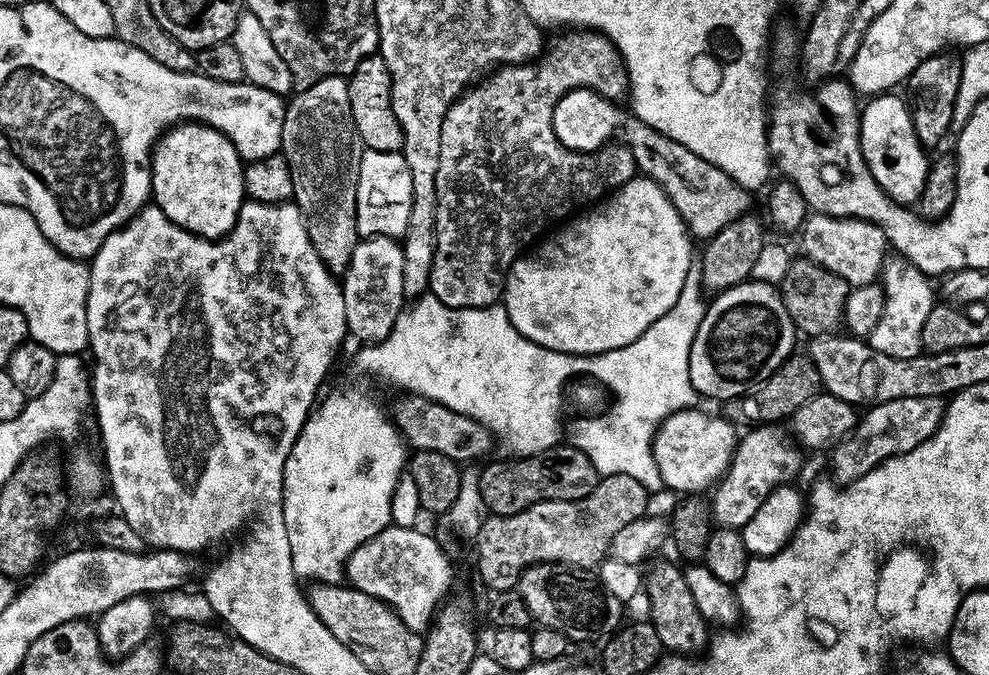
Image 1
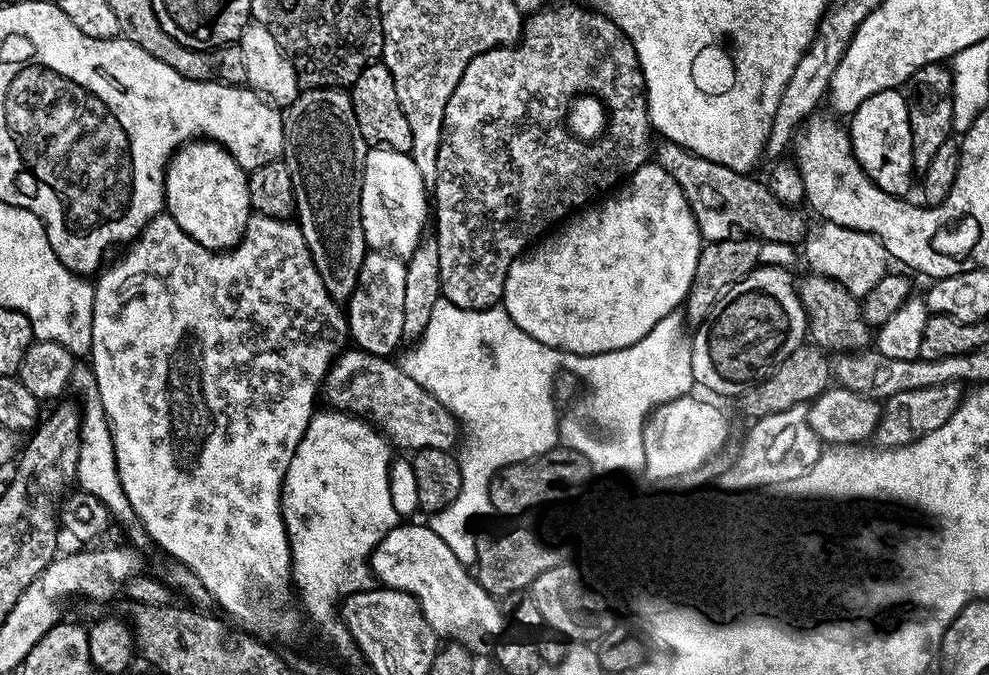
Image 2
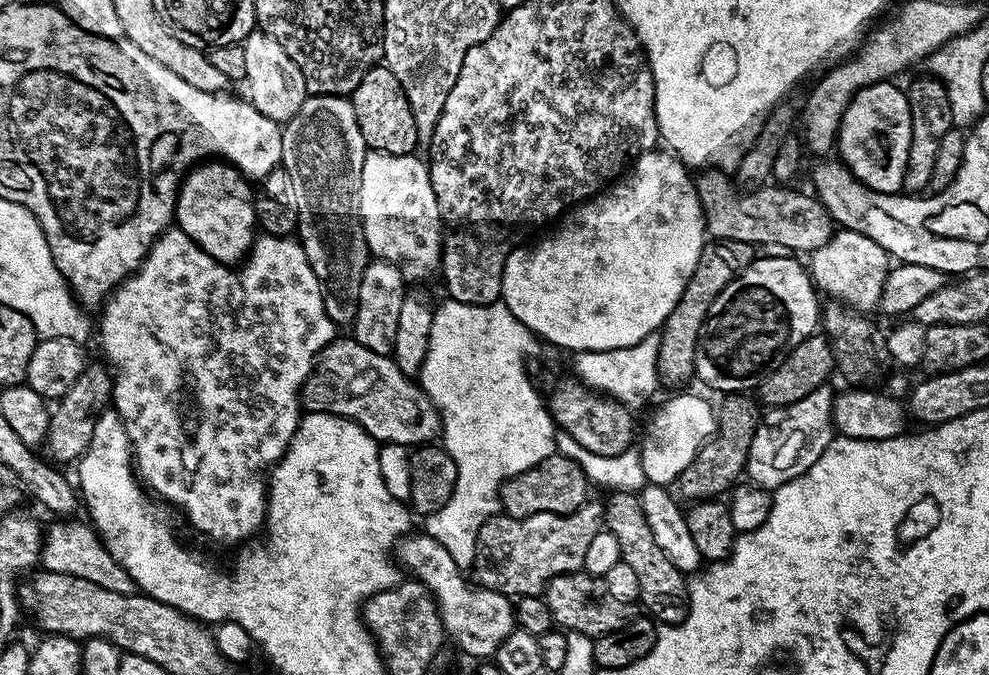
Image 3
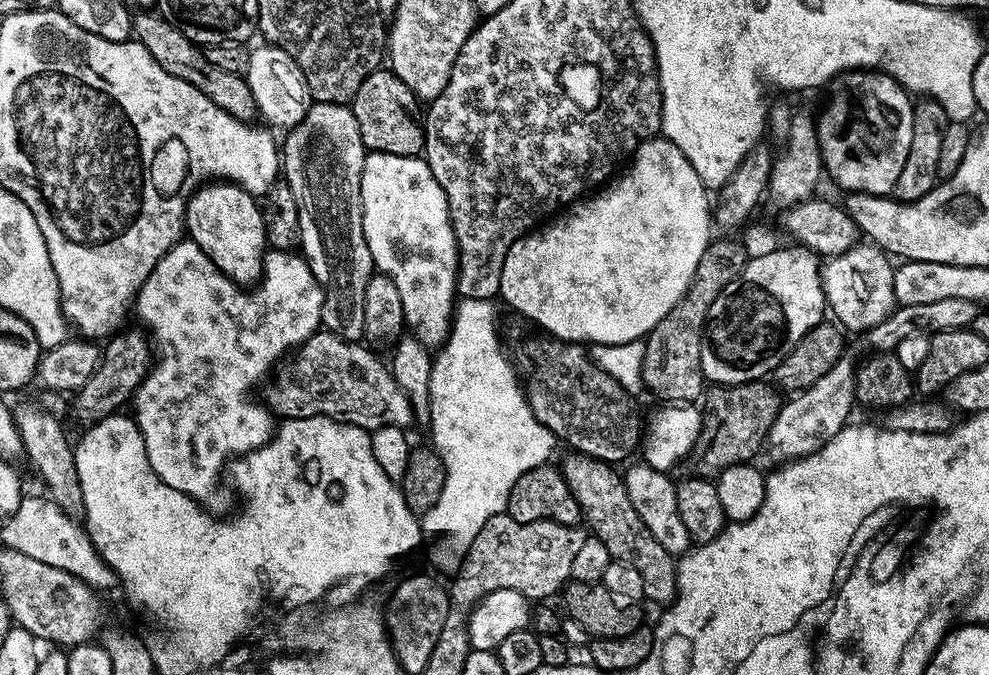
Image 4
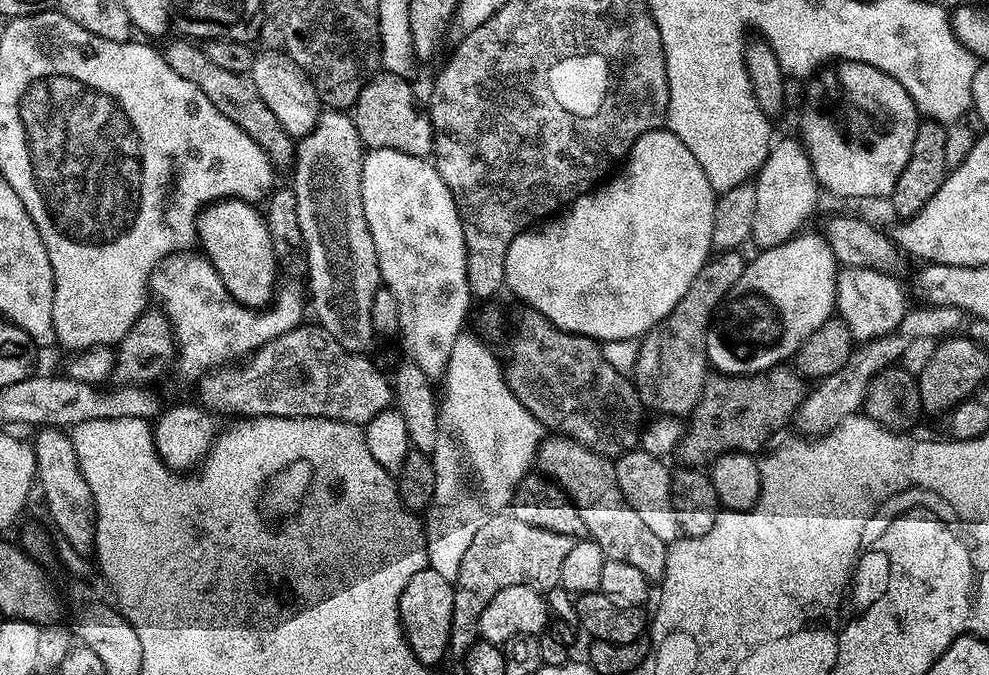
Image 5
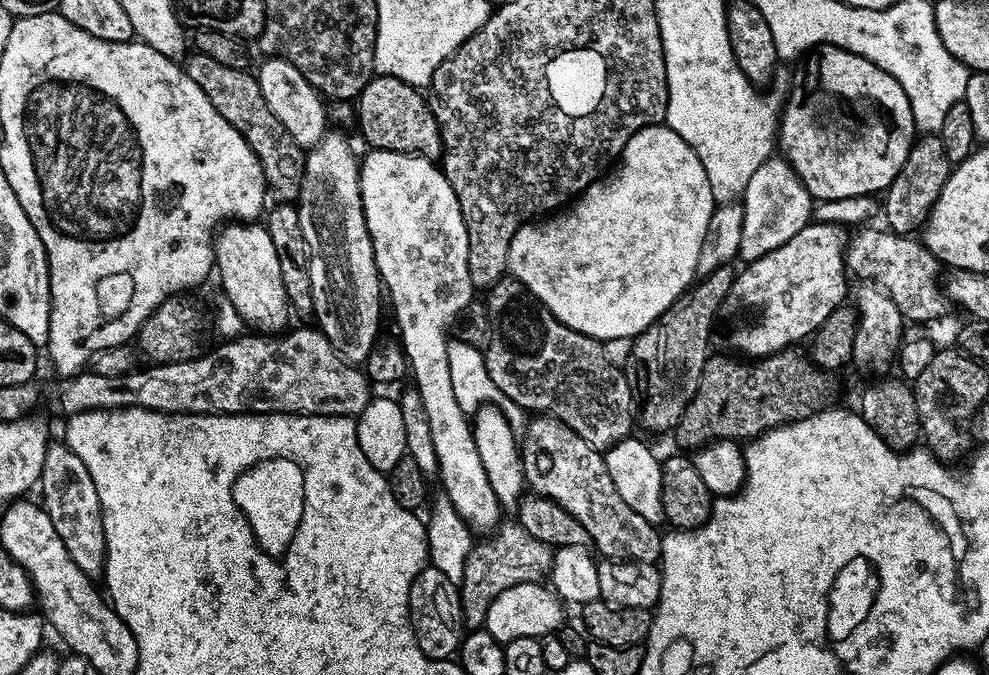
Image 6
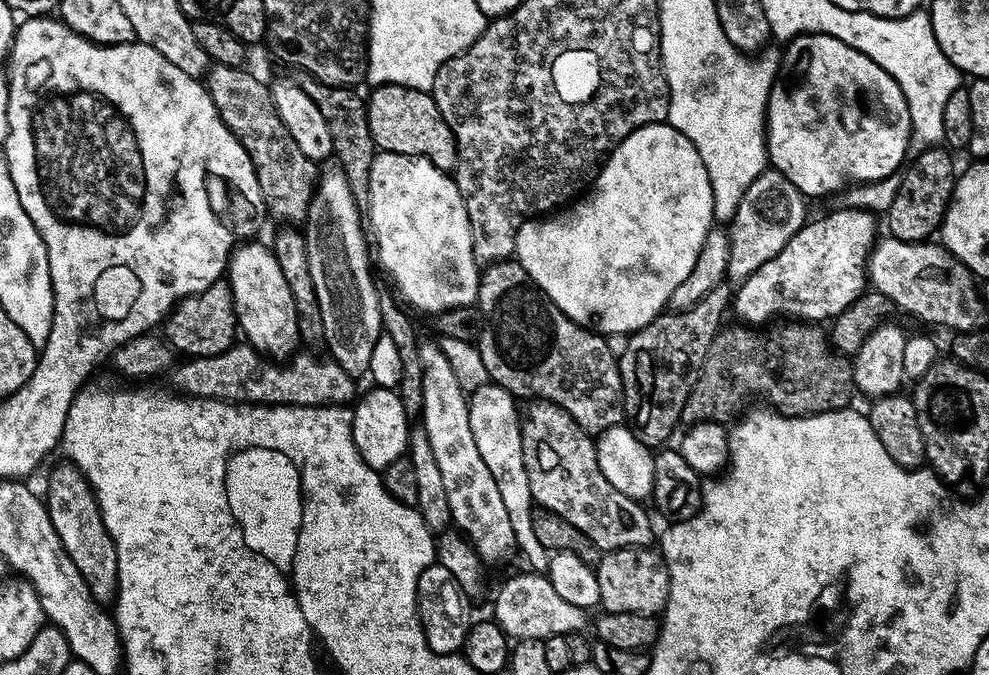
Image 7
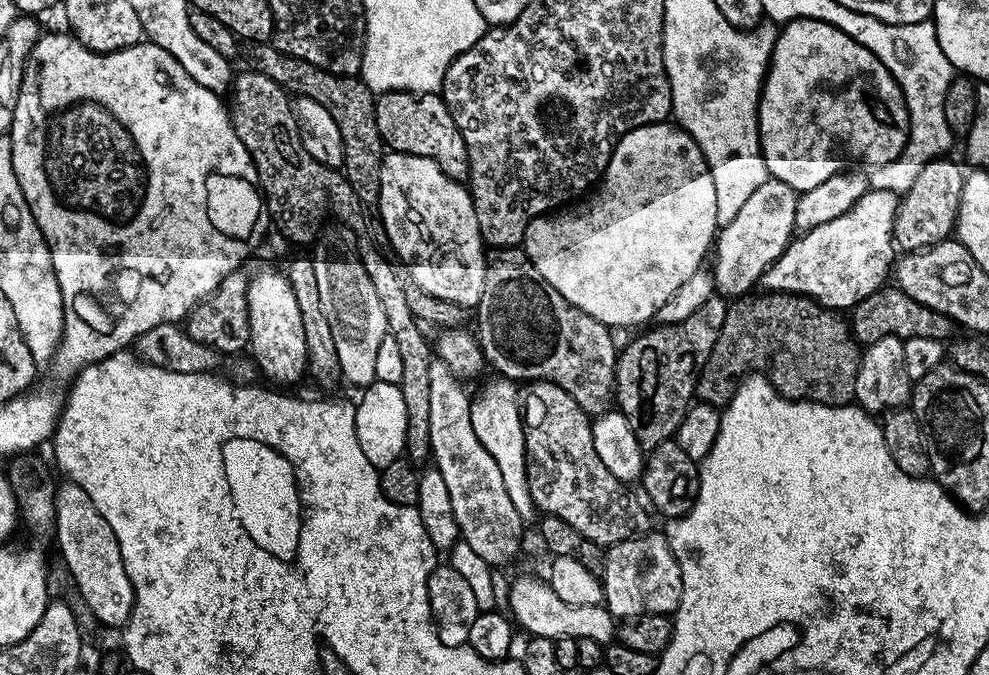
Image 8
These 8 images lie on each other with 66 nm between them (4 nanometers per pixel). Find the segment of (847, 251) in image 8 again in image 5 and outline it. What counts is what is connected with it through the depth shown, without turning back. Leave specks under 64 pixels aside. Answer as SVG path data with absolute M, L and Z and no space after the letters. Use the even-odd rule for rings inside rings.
M808 232L805 236L796 234L791 239L785 241L784 244L775 245L772 248L766 248L757 251L756 257L749 259L744 265L744 273L742 278L738 278L738 282L734 282L734 286L730 289L724 300L712 313L712 318L708 322L706 330L706 338L704 339L704 349L706 350L706 358L713 373L721 376L753 376L759 372L765 372L771 368L783 365L785 362L791 361L796 355L798 346L802 346L802 342L806 342L806 338L810 338L810 334L814 334L814 330L818 330L818 326L822 326L822 322L826 322L828 317L833 315L836 307L836 277L838 275L838 265L834 254L830 250L830 246L824 241L823 235Z

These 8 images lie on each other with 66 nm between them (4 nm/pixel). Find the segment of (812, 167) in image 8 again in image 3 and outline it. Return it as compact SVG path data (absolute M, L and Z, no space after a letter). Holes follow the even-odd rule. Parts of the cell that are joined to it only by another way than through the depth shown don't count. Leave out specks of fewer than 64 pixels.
M881 82L872 85L866 85L864 88L858 89L858 91L852 96L852 100L845 108L845 112L842 114L841 124L839 132L835 136L835 147L839 150L839 159L847 168L854 173L860 181L867 186L867 188L873 188L875 192L891 192L893 194L899 193L904 187L904 175L906 174L906 162L908 161L908 155L910 154L910 106L908 105L908 98L903 87L895 88L895 83Z

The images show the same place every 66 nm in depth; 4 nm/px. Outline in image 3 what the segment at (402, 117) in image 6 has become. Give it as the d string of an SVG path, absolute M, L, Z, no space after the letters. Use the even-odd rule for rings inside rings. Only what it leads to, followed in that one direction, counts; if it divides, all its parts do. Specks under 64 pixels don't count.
M386 66L370 69L358 82L350 97L358 129L362 132L367 147L373 152L385 152L395 156L411 156L417 151L418 130L410 102L394 74Z

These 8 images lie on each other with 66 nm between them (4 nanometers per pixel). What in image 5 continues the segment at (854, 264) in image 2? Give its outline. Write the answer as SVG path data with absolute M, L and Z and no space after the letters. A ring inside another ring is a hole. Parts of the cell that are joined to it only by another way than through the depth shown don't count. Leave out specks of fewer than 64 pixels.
M877 268L839 269L835 311L846 322L853 341L873 340L876 336L888 334L898 326L898 322L902 322L906 303L904 304L904 292L894 277L895 275L880 272Z

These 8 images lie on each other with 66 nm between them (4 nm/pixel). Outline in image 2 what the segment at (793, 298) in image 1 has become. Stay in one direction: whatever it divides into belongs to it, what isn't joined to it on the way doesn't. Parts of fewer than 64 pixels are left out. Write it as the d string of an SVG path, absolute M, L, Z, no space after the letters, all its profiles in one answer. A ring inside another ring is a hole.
M807 275L799 277L796 293L800 295L804 313L808 315L807 335L811 343L820 345L832 354L867 349L873 343L874 332L864 320L861 301L837 280L831 280L828 276Z

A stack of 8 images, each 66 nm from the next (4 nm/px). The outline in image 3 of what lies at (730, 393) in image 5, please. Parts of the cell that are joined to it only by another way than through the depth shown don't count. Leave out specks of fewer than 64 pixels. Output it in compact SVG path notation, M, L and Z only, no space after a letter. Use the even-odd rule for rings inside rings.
M728 394L721 399L724 401L721 402L720 408L718 404L715 432L698 450L694 462L690 462L690 466L686 466L686 470L682 470L682 474L678 474L678 478L674 478L670 486L675 501L695 502L723 497L733 487L734 482L741 479L739 476L742 476L748 467L750 442L754 442L756 427L762 419L757 401L753 397L752 401L750 397L748 394Z

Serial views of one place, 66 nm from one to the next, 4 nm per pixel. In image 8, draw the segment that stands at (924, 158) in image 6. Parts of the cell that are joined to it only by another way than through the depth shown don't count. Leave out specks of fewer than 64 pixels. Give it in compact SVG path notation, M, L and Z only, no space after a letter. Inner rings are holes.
M941 158L926 162L918 178L914 178L910 190L906 190L899 197L892 238L895 247L901 253L923 252L925 248L932 248L955 233L966 172L948 159Z

